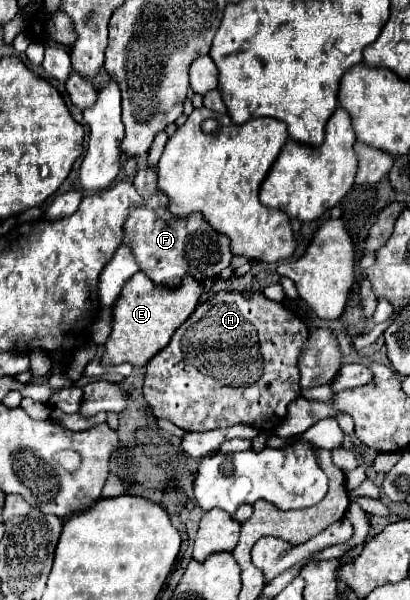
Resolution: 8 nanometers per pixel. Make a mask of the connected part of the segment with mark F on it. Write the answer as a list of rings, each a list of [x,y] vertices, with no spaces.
[[[154,169],[138,171],[134,177],[134,187],[144,197],[144,205],[130,209],[130,215],[124,225],[124,243],[130,245],[140,271],[144,271],[154,283],[176,285],[176,283],[180,283],[180,279],[184,275],[192,275],[198,281],[208,281],[208,279],[218,277],[222,273],[222,269],[226,269],[230,265],[232,251],[230,251],[228,237],[218,233],[216,229],[212,229],[202,213],[192,213],[190,217],[174,217],[168,211],[168,197],[158,189],[158,177],[156,177]]]

